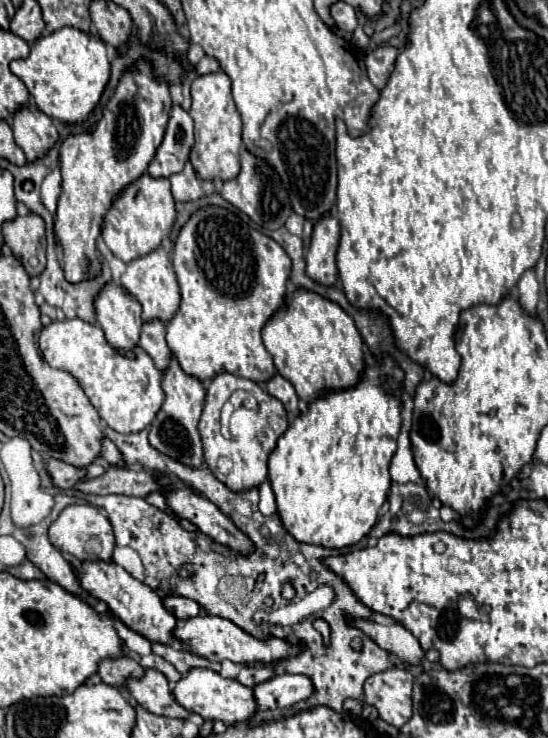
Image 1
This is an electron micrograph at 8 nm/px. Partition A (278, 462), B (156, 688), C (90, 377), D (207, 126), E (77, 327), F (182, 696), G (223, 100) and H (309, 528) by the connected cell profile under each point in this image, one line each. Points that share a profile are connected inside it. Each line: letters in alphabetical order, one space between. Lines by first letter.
A H
B
C E
D G
F

